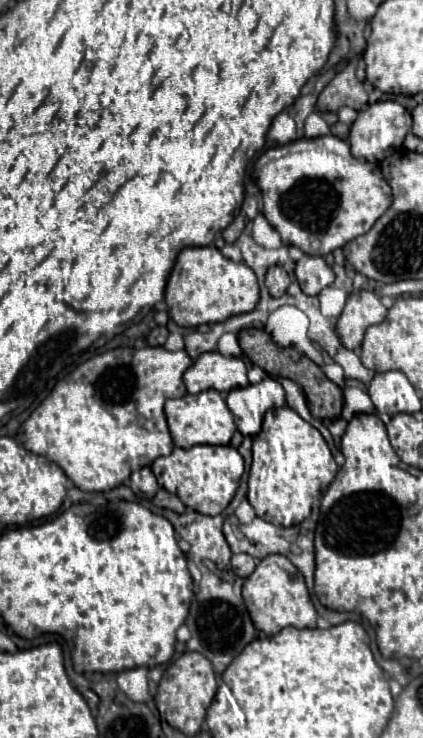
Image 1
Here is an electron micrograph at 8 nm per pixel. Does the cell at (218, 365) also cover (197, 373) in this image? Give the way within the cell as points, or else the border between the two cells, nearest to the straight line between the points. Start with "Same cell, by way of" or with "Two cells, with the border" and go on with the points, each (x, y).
Same cell, by way of (219, 371), (210, 378)

